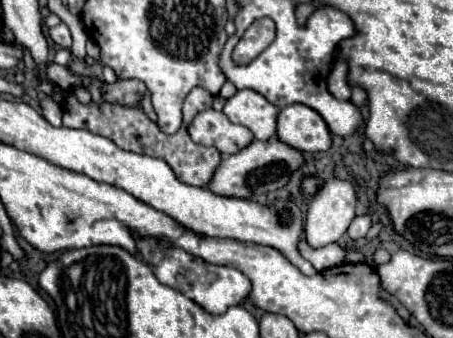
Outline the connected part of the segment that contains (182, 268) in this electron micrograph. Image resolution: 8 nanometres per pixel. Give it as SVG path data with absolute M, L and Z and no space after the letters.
M151 237L137 239L137 259L147 263L163 285L169 285L169 287L181 291L185 297L193 299L195 303L199 303L205 311L209 311L213 315L225 313L231 305L245 303L249 289L251 289L251 281L241 271L237 271L233 267L205 263L203 259L193 257L179 247L159 243L157 239L151 239Z

